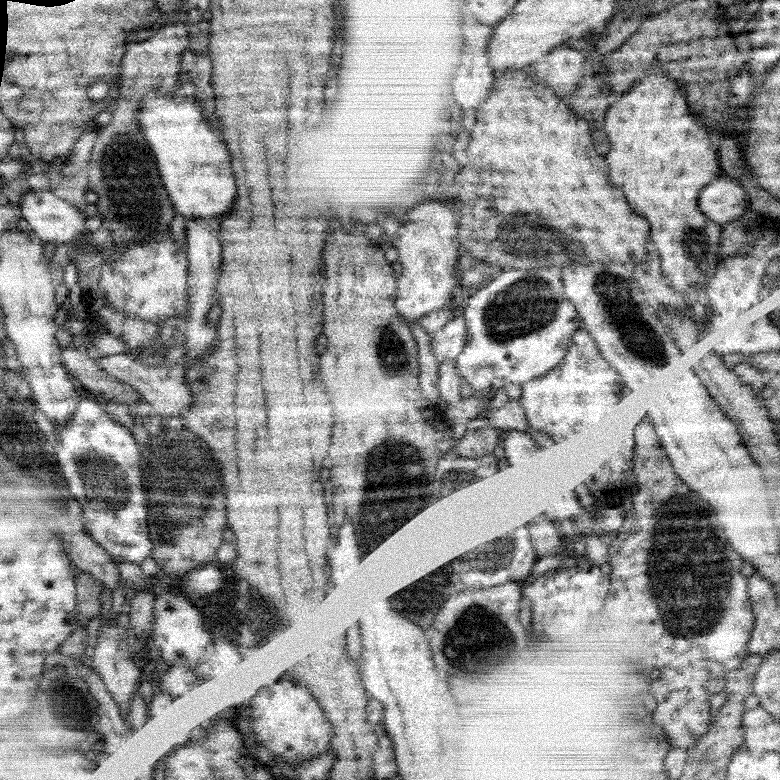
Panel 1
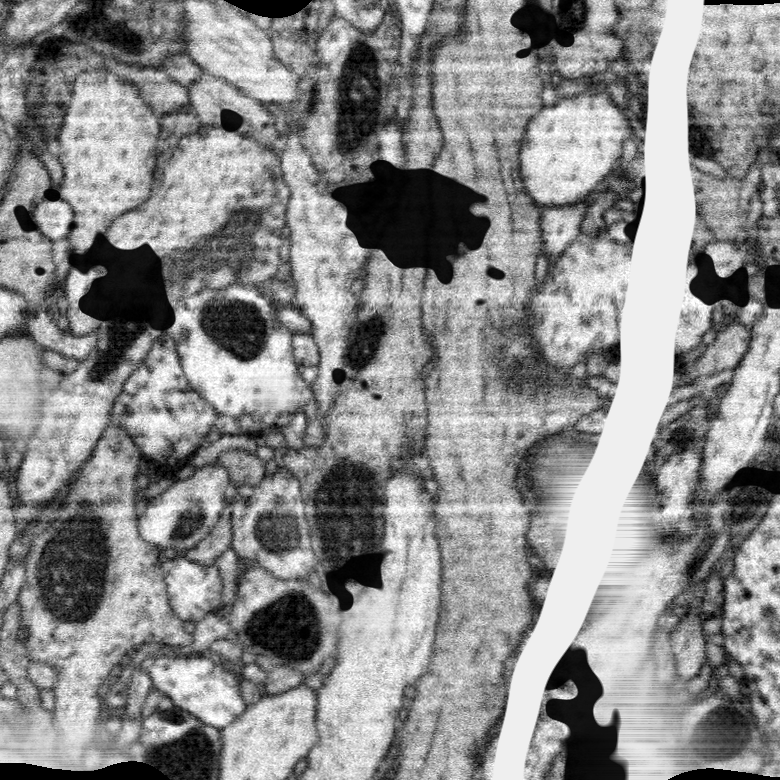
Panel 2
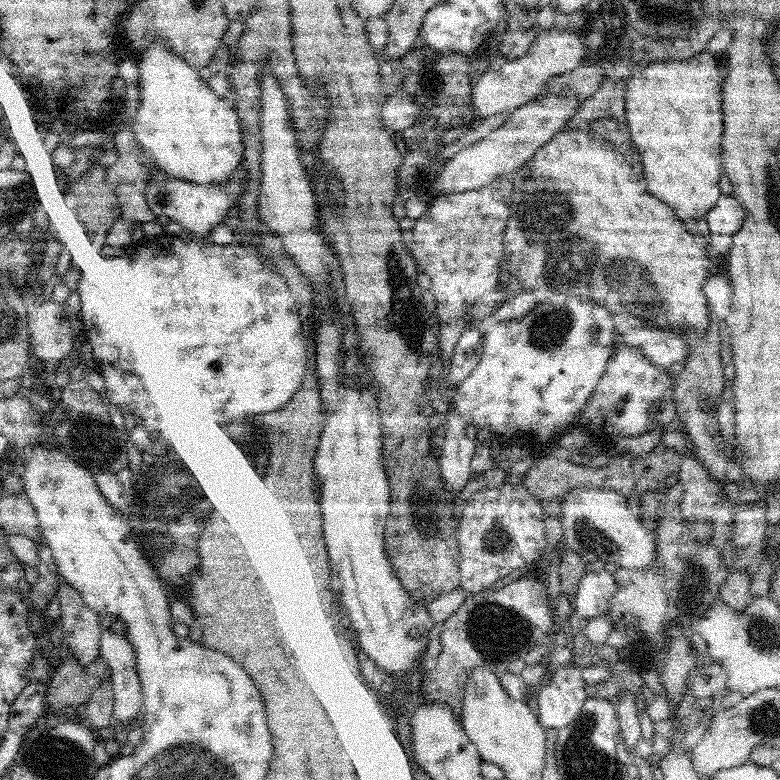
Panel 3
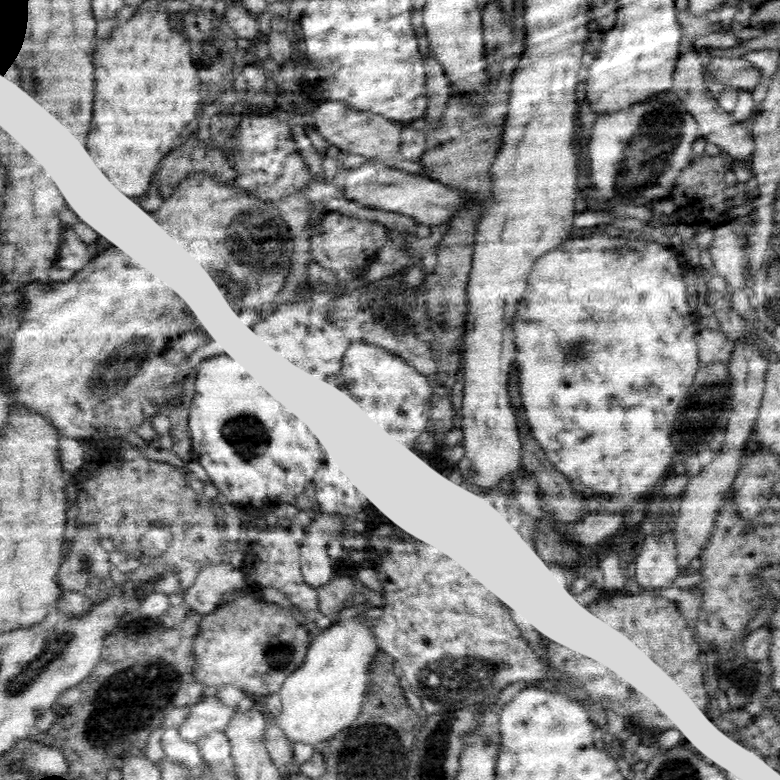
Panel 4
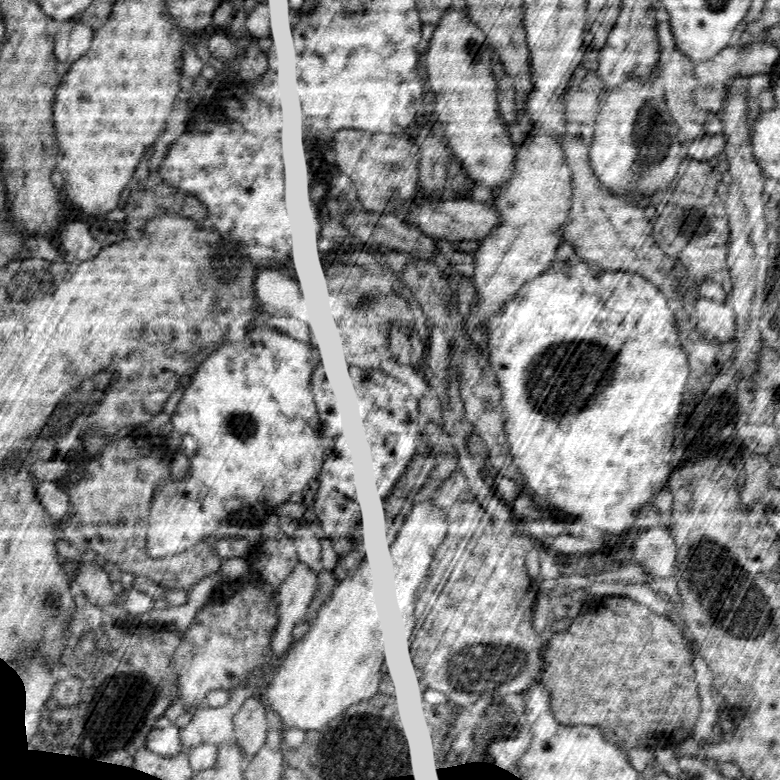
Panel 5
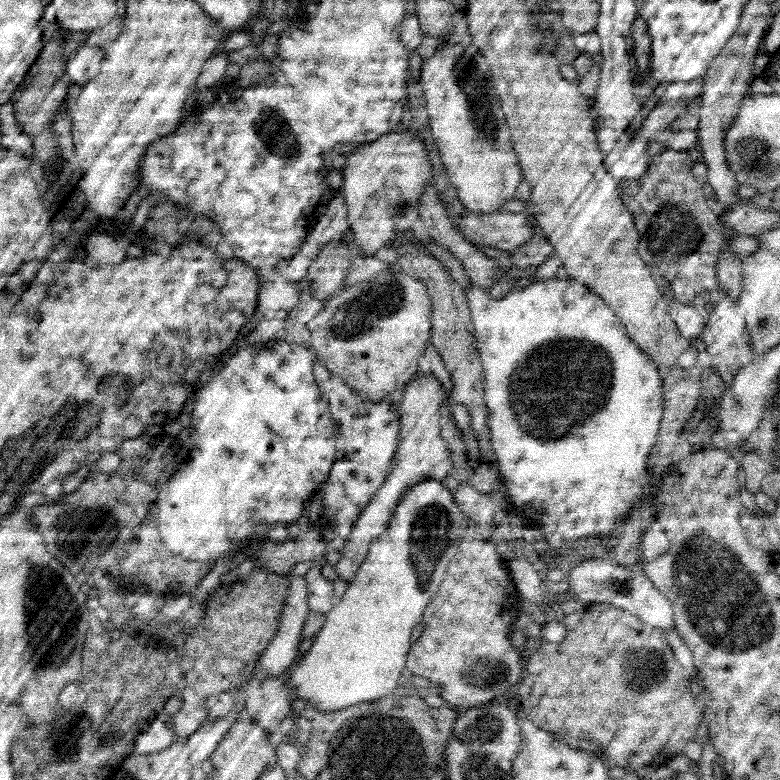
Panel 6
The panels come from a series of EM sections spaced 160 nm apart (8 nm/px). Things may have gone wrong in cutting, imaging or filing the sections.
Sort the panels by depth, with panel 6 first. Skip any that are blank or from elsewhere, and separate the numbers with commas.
6, 5, 4, 3, 2, 1

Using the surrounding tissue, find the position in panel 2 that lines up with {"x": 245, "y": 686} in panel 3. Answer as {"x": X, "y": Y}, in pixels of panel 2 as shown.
{"x": 501, "y": 673}

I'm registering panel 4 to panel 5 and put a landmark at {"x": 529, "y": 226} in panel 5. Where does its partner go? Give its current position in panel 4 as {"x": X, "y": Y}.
{"x": 539, "y": 208}

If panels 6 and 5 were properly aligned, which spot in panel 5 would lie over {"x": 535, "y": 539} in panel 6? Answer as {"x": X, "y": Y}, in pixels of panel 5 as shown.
{"x": 542, "y": 538}

